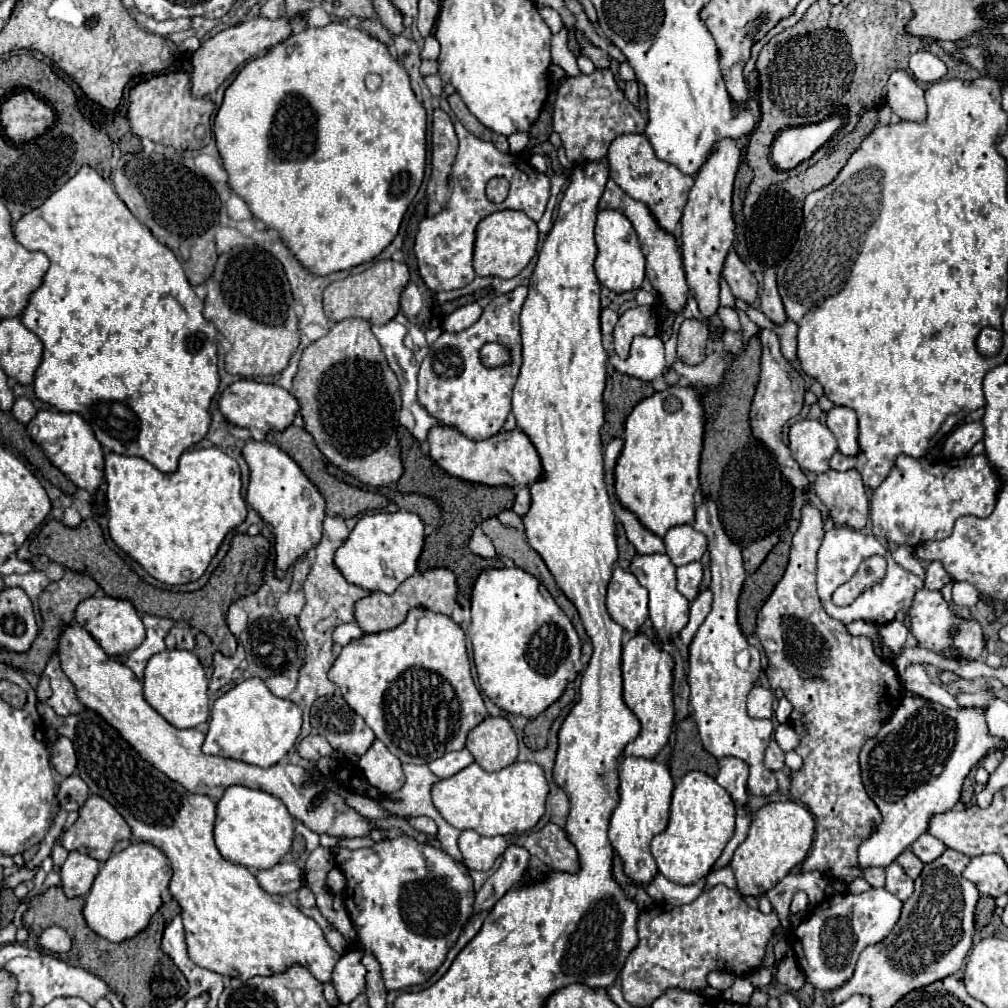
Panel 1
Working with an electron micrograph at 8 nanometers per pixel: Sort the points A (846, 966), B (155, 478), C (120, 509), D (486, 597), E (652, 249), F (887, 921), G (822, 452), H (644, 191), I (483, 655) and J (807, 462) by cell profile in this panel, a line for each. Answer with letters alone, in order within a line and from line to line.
A F
B C
D I
E
G J
H

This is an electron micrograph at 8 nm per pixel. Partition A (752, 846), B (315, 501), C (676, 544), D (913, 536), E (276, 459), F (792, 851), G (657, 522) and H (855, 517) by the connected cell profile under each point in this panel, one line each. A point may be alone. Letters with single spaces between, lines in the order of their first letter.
A F
B E
C
D
G
H

